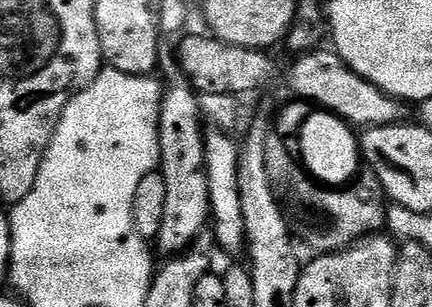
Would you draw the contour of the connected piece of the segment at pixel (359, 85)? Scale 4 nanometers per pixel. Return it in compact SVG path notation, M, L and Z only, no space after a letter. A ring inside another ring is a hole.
M313 50L295 57L296 60L288 68L288 88L292 91L293 97L311 102L317 109L331 112L339 116L341 120L357 129L377 128L378 126L390 126L401 123L405 119L405 101L397 100L388 92L383 92L378 86L370 83L366 77L358 75L352 67L334 50Z

